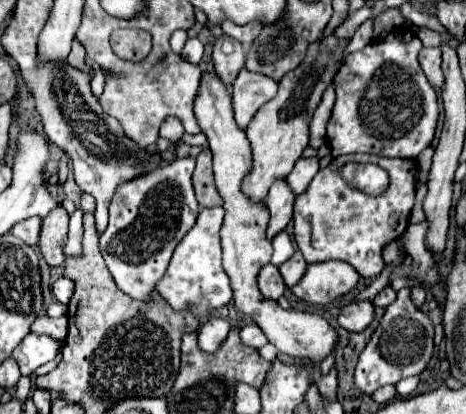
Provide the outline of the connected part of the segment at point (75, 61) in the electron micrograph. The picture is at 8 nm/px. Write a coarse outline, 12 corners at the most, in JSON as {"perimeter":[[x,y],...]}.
{"perimeter":[[74,39],[74,49],[68,55],[72,67],[92,71],[84,59],[84,47]]}

